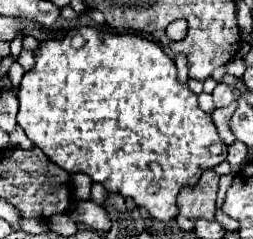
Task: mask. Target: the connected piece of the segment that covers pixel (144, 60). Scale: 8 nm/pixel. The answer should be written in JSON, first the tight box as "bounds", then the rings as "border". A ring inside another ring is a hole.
{"bounds":[16,28,228,222],"border":[[[78,28],[78,30],[70,30],[62,40],[48,40],[48,42],[40,42],[38,48],[34,50],[34,58],[36,64],[30,72],[24,74],[20,88],[16,92],[18,100],[20,100],[20,110],[18,110],[18,124],[24,128],[26,136],[48,156],[48,160],[52,160],[54,164],[58,164],[62,170],[66,172],[82,172],[88,174],[92,178],[92,182],[102,184],[108,192],[132,198],[136,202],[138,208],[144,208],[154,220],[160,222],[168,222],[176,218],[178,206],[176,206],[176,196],[184,186],[194,186],[198,184],[200,176],[214,168],[216,164],[224,162],[228,156],[228,146],[220,140],[216,126],[212,124],[212,116],[202,112],[198,108],[198,96],[194,92],[190,92],[188,86],[180,84],[176,80],[176,66],[174,62],[162,52],[162,48],[156,42],[150,42],[146,38],[140,36],[130,36],[130,34],[112,34],[112,32],[102,32],[98,28]],[[82,34],[82,46],[76,48],[74,46],[74,38]]]}

